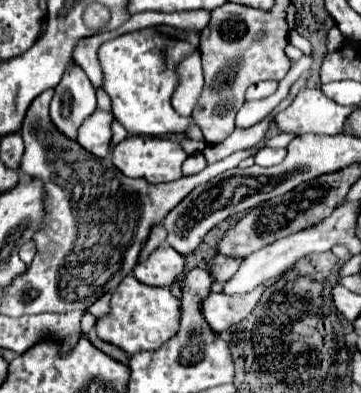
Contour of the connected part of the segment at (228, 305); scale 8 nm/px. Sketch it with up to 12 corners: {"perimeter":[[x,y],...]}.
{"perimeter":[[264,287],[248,295],[210,293],[200,309],[214,333],[240,323],[258,303]]}

